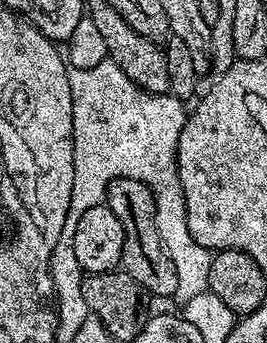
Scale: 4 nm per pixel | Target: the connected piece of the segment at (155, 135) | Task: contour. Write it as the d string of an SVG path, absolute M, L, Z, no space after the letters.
M110 58L95 65L95 69L69 67L69 80L75 185L71 185L66 232L76 229L79 217L87 209L106 202L109 185L116 179L143 181L155 197L159 237L165 240L165 247L173 256L175 277L179 277L176 298L184 301L209 290L214 252L199 245L187 225L185 194L177 172L177 146L187 118L186 104L171 94L156 95L139 89Z

